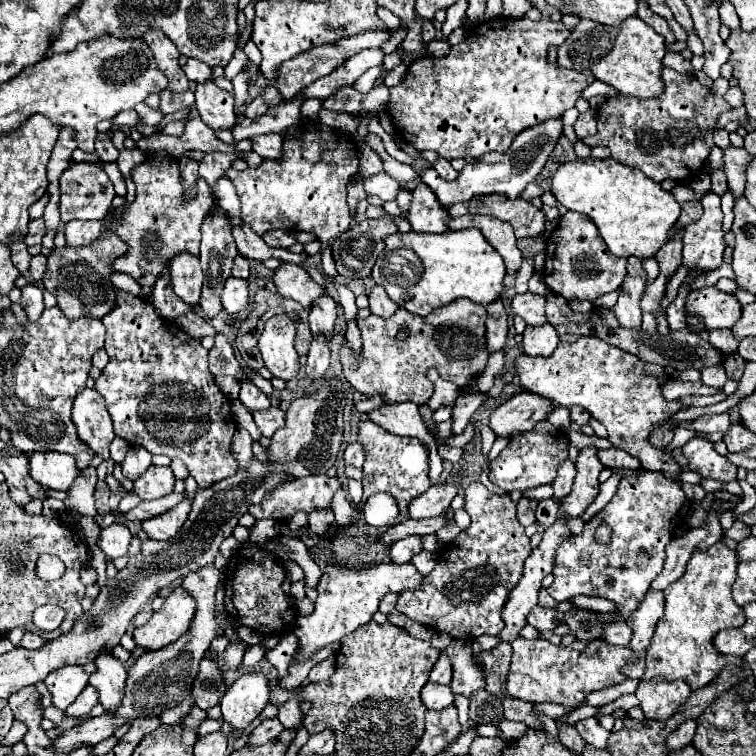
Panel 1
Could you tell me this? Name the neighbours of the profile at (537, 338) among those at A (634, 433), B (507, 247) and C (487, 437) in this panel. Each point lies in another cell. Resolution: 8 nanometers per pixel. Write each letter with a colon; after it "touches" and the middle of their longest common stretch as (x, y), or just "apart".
A: touches (542, 355)
B: apart
C: apart

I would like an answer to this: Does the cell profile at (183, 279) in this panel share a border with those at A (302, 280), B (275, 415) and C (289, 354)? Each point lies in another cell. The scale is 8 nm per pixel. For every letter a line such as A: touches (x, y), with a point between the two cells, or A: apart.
A: apart
B: apart
C: apart

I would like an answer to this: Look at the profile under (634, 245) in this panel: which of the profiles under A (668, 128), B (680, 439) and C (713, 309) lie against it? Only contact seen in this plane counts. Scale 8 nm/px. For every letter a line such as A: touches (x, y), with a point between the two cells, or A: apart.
A: touches (636, 168)
B: apart
C: apart

